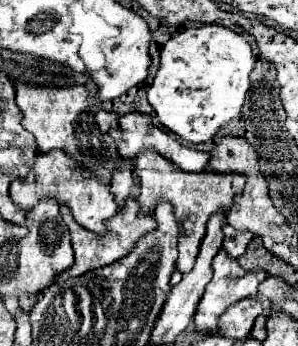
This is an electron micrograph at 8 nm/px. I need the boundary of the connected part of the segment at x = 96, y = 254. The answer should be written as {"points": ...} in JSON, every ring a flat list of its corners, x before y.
{"points":[[131,196,125,200,125,206,113,216,113,220,109,220,109,232,105,232,105,236,97,236,97,234,91,234,87,228,81,228,81,224,77,224,73,220,73,214,65,206,61,206,61,216,63,216,65,224,71,230,71,240,73,240,73,250,75,250,75,262,73,262,73,268,69,268,57,277,57,281,65,281,71,277,81,276,81,274,85,274,89,270,113,264,115,260,119,260,125,254,129,254,133,250,133,246,137,244,137,240,147,230,155,228,155,218,141,214,135,198,131,198]]}

